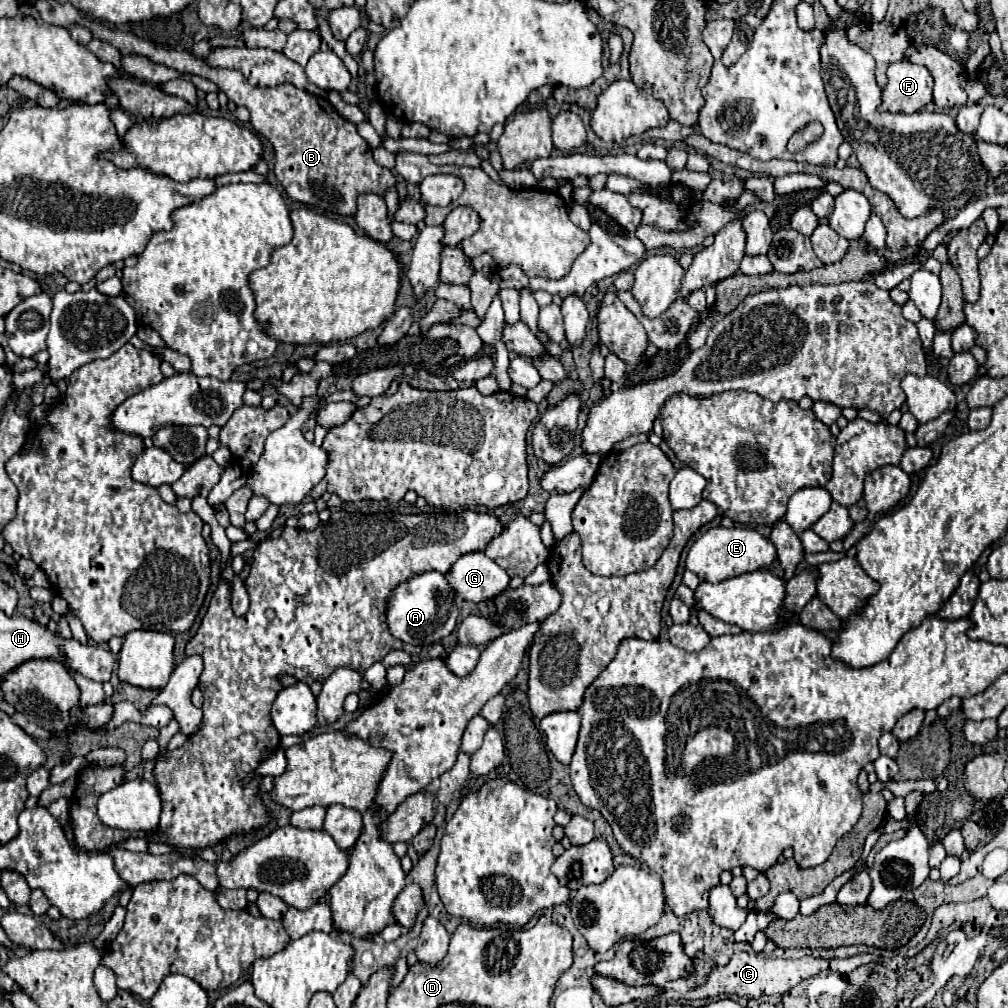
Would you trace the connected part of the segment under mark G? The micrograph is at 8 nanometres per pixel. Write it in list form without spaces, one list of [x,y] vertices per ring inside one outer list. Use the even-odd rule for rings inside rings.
[[[484,552],[460,556],[448,574],[448,584],[462,600],[484,602],[508,586],[510,576]]]

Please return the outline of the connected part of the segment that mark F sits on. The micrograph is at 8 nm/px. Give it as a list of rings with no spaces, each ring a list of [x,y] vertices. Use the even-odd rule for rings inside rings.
[[[908,60],[888,66],[888,84],[882,90],[880,110],[914,114],[932,102],[932,76],[928,68]]]

